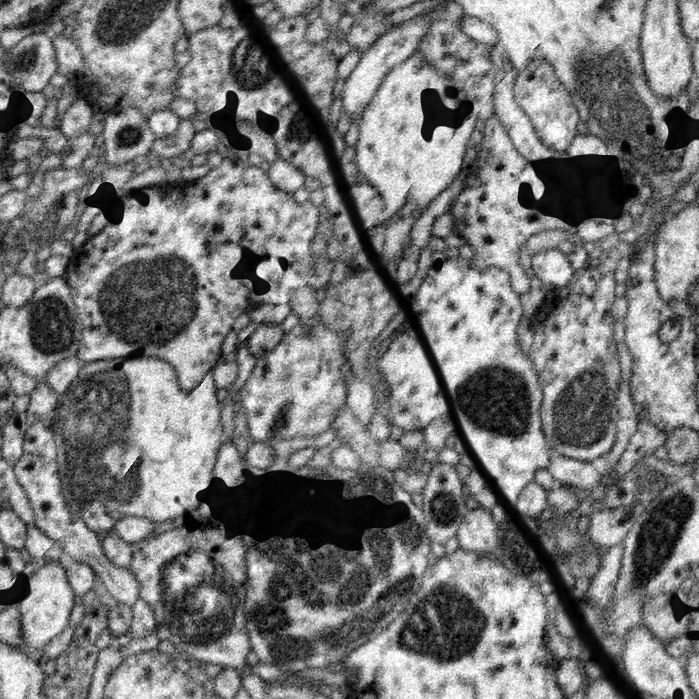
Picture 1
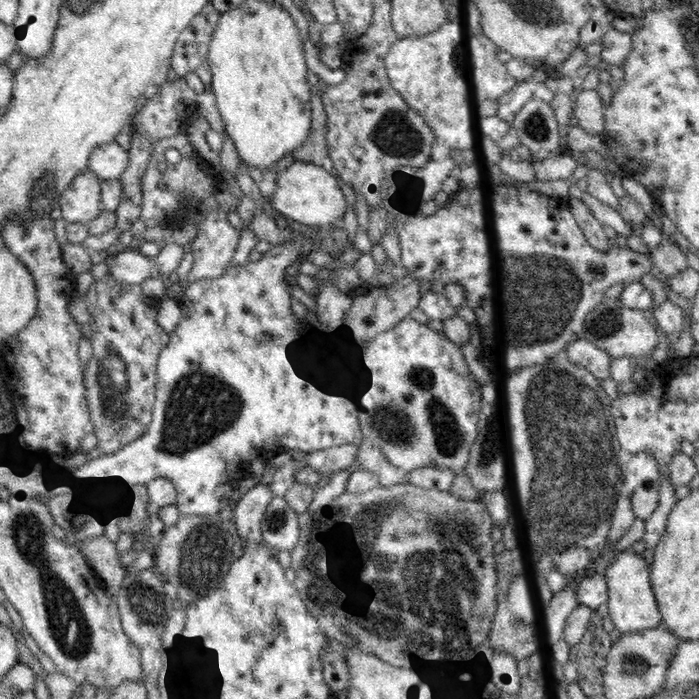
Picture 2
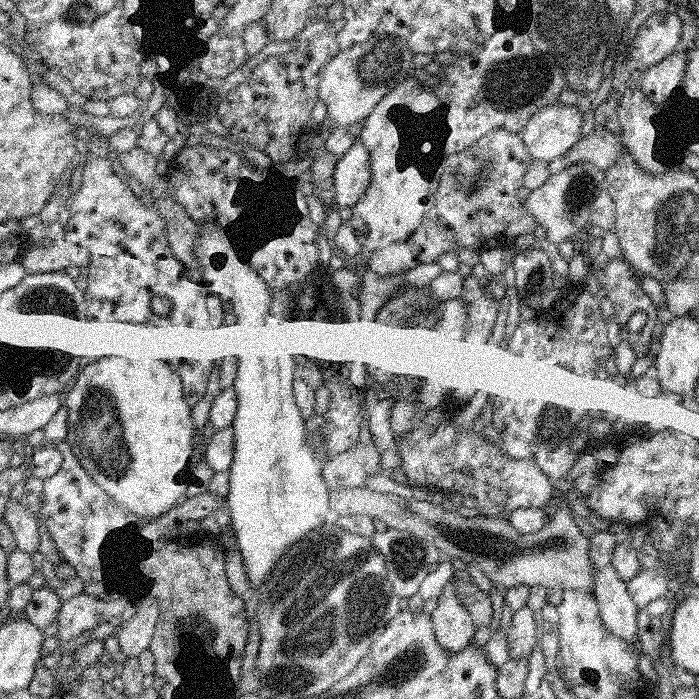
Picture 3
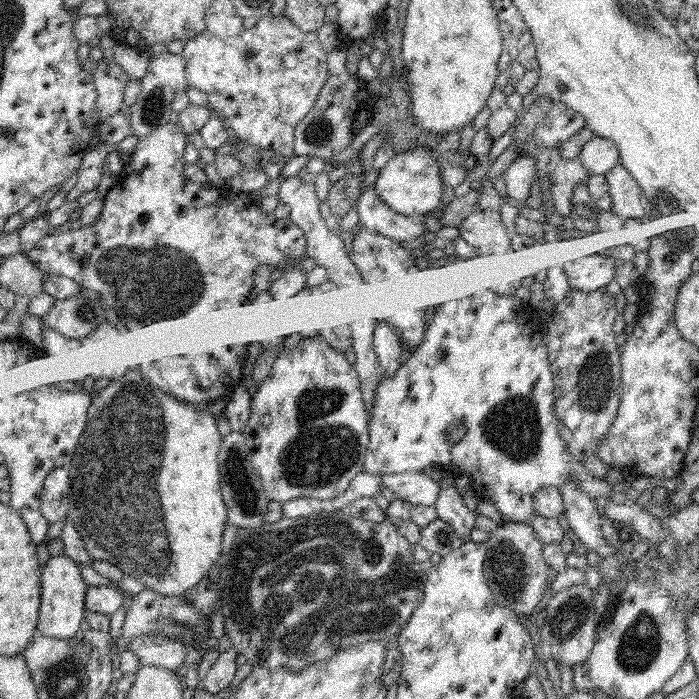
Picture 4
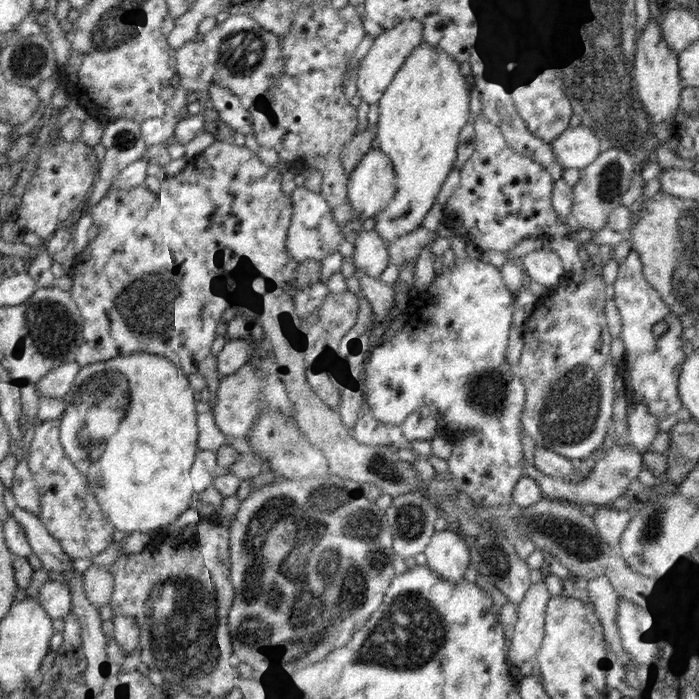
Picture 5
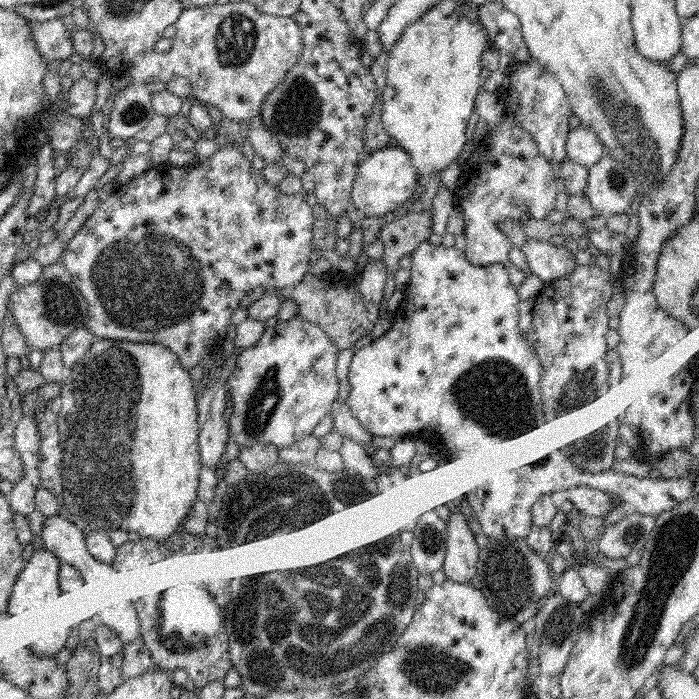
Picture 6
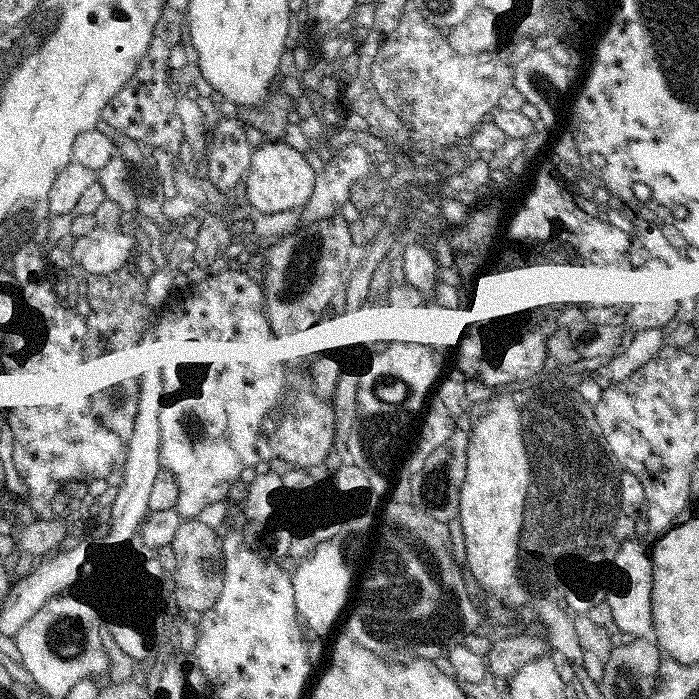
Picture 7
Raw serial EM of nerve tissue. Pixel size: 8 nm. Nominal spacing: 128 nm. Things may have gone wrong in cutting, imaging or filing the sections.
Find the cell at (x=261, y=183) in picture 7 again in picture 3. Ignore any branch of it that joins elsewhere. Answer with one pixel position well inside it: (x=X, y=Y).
(x=352, y=172)

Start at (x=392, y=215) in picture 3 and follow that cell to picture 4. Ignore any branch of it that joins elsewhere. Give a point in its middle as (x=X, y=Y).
(x=451, y=42)

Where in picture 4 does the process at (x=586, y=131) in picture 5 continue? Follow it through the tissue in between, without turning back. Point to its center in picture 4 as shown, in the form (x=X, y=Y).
(x=598, y=156)

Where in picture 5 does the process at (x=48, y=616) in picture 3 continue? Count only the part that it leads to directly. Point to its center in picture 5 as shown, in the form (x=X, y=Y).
(x=55, y=597)

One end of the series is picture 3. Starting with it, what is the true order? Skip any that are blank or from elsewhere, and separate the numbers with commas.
3, 5, 1, 6, 2, 4, 7

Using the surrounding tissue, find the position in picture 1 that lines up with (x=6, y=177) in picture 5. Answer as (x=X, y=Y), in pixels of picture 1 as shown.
(x=0, y=174)

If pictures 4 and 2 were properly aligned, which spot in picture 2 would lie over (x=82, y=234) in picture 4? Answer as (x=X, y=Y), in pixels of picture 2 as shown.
(x=598, y=248)

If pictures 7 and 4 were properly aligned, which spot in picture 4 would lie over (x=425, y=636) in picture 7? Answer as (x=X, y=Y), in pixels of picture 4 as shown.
(x=263, y=638)

